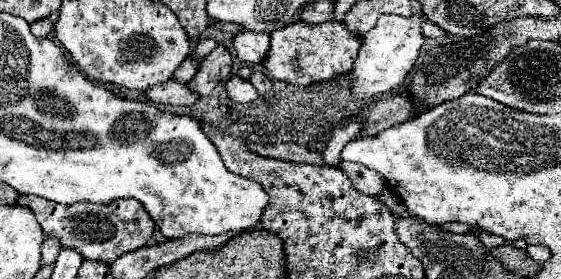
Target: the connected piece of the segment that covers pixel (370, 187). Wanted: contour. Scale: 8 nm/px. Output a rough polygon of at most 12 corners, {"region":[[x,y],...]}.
{"region":[[342,161],[340,169],[362,193],[378,195],[384,177],[364,165]]}

